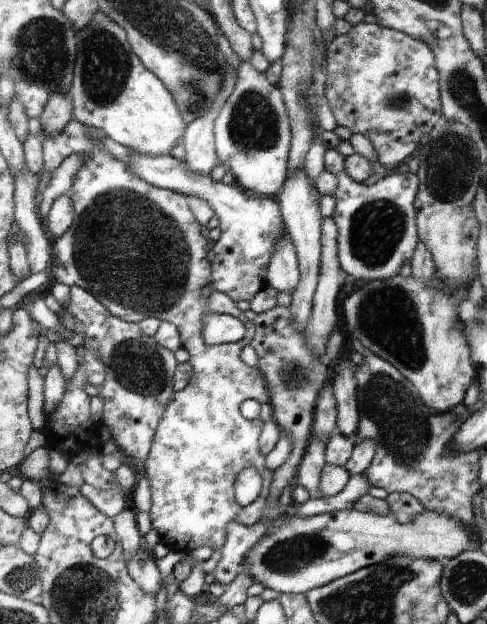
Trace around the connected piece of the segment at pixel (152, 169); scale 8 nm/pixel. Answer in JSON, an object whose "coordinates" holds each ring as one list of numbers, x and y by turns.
{"coordinates":[[133,151,133,162,129,169,154,186,168,189,186,196,205,200,218,218,221,236,214,243,213,284,210,291,229,295,237,303,251,301,268,286,269,262,281,238,286,234,286,226,276,198,260,198,247,193,238,184,224,184,214,181,210,174,203,175,189,171,186,163,168,155,153,157]]}

